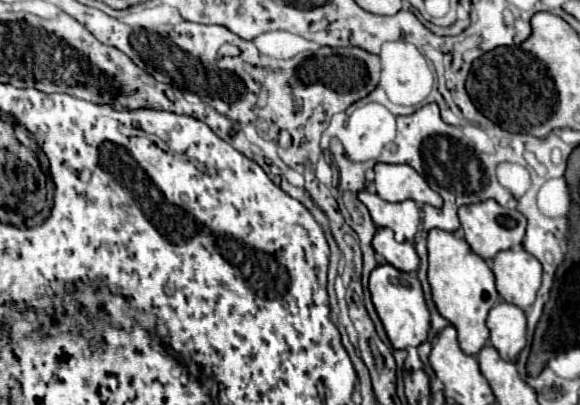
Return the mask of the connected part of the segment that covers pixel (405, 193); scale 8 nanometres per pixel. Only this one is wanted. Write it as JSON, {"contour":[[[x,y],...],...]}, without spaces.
{"contour":[[[376,164],[374,184],[382,200],[404,202],[414,200],[420,204],[430,204],[434,208],[442,206],[442,198],[426,184],[426,180],[412,166],[396,164]]]}

